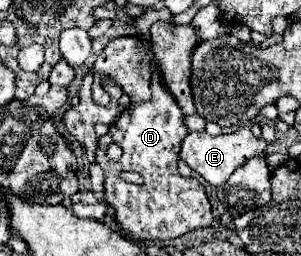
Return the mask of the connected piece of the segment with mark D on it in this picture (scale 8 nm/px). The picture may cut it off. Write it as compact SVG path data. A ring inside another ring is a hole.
M118 37L112 39L104 51L96 57L94 65L92 65L92 73L94 73L94 85L92 85L92 97L98 105L108 105L110 95L102 89L102 75L110 75L116 85L122 87L122 91L126 95L130 95L130 105L120 113L120 117L110 125L108 133L104 137L100 137L98 143L98 153L96 153L96 161L102 167L106 181L104 181L104 199L112 205L112 209L116 211L116 221L118 227L122 229L124 235L132 237L132 239L174 239L180 237L188 231L194 231L198 227L208 227L212 223L212 209L210 209L210 201L206 197L204 185L196 179L184 179L178 173L178 153L180 153L180 143L182 139L188 135L188 127L184 125L184 113L178 107L176 99L172 97L172 93L164 87L162 83L162 73L156 65L152 65L154 55L152 55L152 43L144 41L142 37ZM116 143L122 147L122 157L120 161L108 161L106 157L106 149ZM124 171L136 171L144 177L142 185L134 185L134 183L126 183L120 175Z

